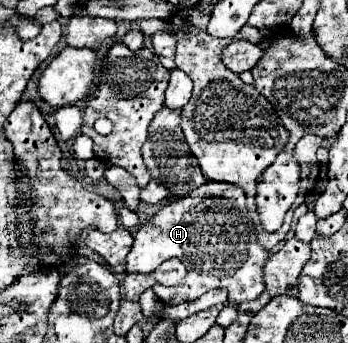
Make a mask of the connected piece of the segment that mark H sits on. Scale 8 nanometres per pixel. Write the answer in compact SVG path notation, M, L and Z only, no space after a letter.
M209 181L203 187L191 191L191 195L179 197L173 203L163 205L155 217L141 225L133 235L135 243L127 255L125 273L143 273L149 275L161 261L179 257L189 269L189 285L181 283L178 287L166 287L155 284L153 290L163 303L183 303L193 301L207 293L209 289L227 289L231 293L231 303L241 305L257 299L263 285L263 265L273 253L279 251L286 241L294 237L298 219L308 212L304 203L293 214L293 223L286 238L271 251L265 251L257 245L257 233L251 227L251 219L245 209L245 193L229 183Z

